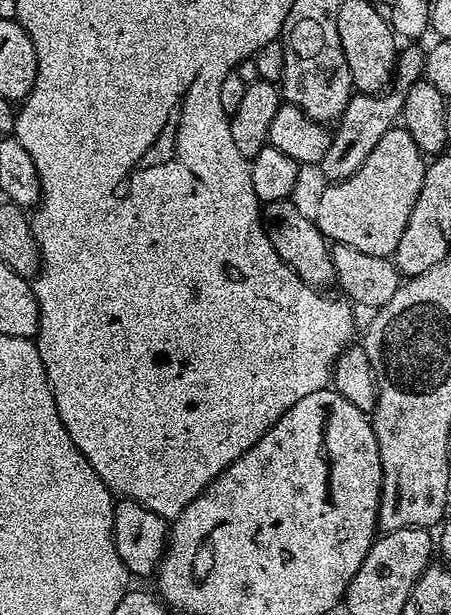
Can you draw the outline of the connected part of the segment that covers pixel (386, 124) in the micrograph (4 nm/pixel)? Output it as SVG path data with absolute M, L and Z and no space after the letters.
M418 46L406 47L399 51L398 59L394 61L394 74L387 87L381 92L358 92L351 95L332 128L328 154L324 154L320 165L323 181L337 182L356 174L356 170L364 166L368 154L376 150L376 142L380 142L380 138L384 138L384 134L388 134L388 130L399 123L408 90L415 82L423 79L426 70L426 52L414 48Z

